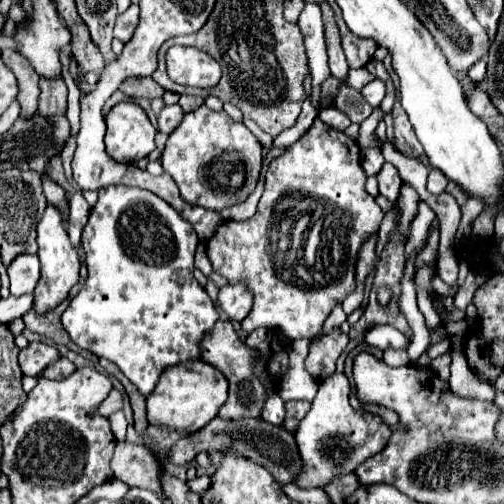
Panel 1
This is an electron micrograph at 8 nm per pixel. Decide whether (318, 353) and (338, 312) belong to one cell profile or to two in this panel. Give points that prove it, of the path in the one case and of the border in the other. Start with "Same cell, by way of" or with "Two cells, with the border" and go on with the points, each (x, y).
Two cells, with the border (312, 343), (315, 343), (320, 338), (331, 333), (334, 329), (339, 329)

